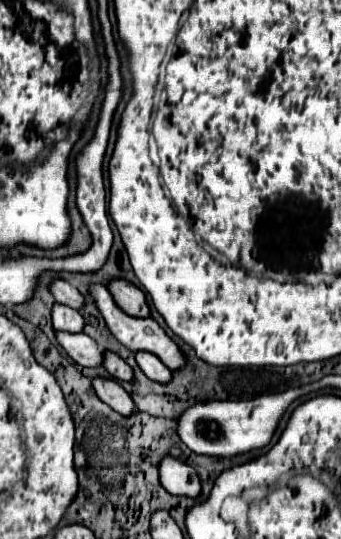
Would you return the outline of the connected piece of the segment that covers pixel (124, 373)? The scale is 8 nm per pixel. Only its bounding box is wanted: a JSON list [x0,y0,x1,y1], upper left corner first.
[102,351,132,381]

